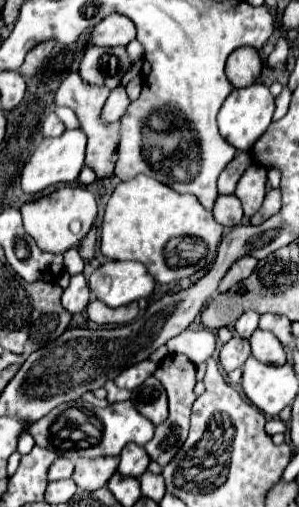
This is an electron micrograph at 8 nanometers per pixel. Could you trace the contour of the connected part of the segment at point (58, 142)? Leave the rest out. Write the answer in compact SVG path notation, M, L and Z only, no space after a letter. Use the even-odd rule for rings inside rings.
M80 128L64 130L62 136L42 140L22 170L22 190L34 194L52 186L54 182L74 182L84 166L84 152L86 152L86 134Z

